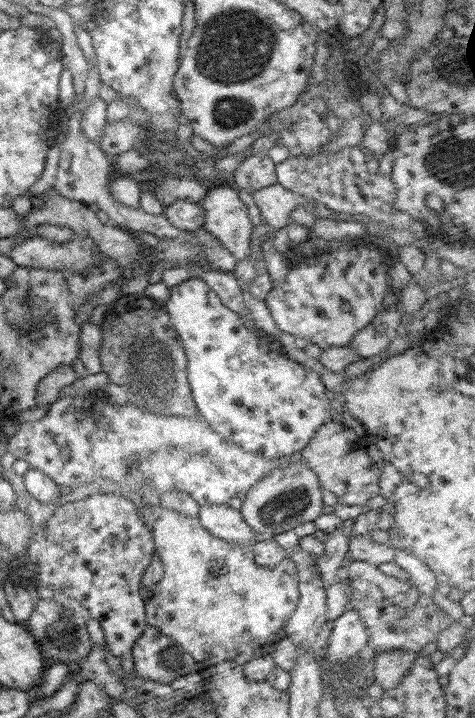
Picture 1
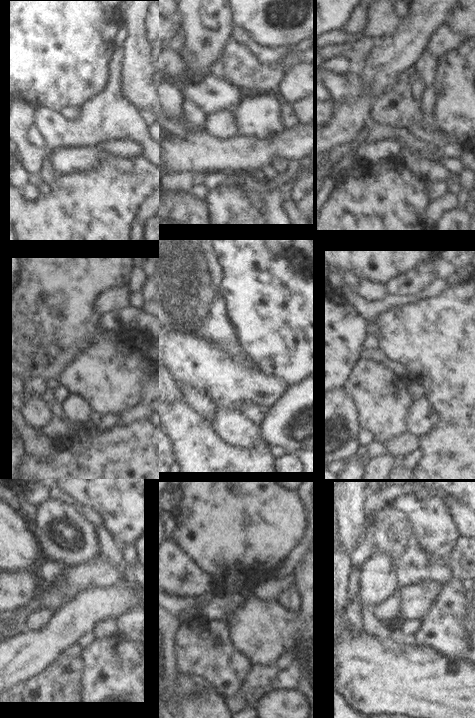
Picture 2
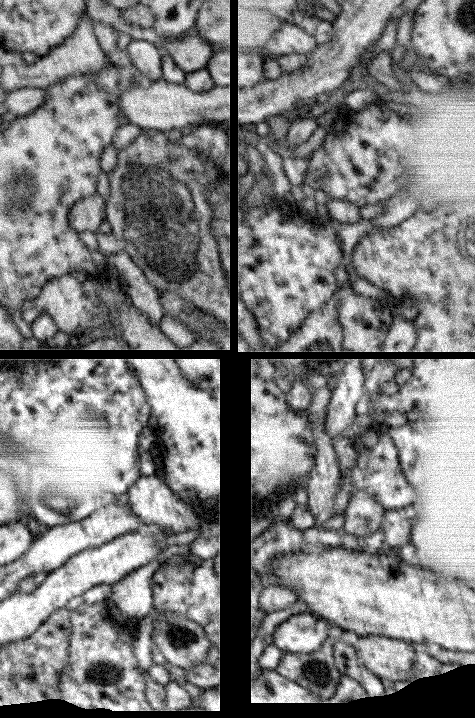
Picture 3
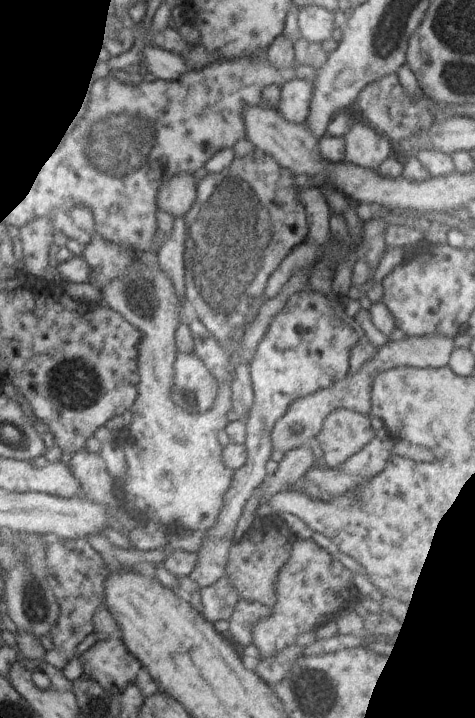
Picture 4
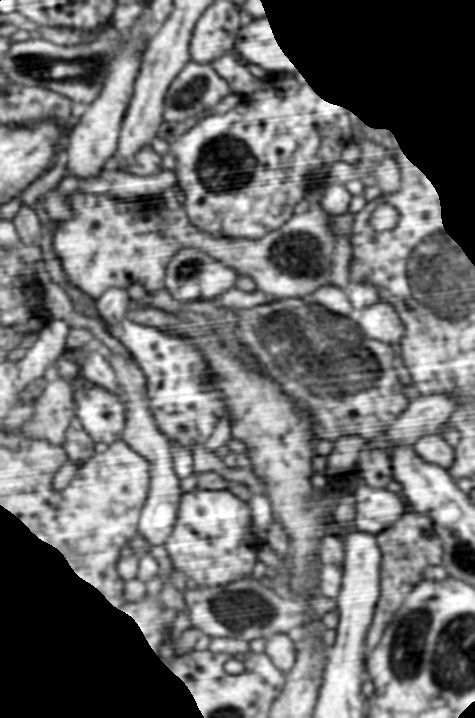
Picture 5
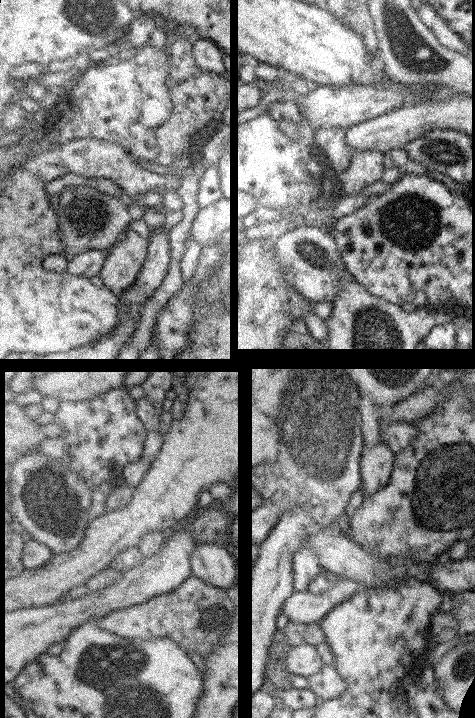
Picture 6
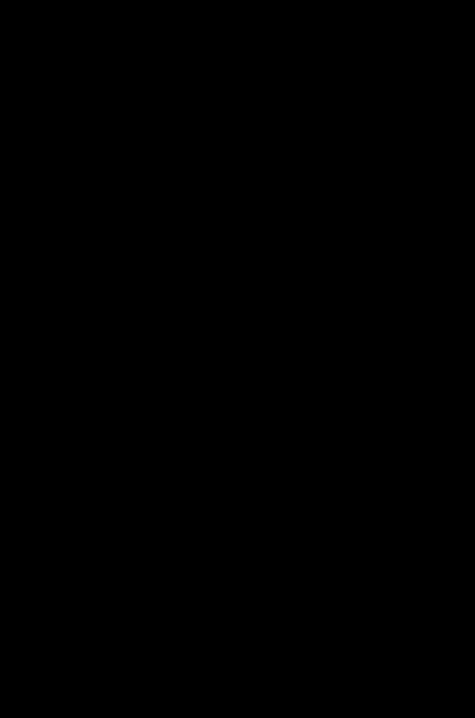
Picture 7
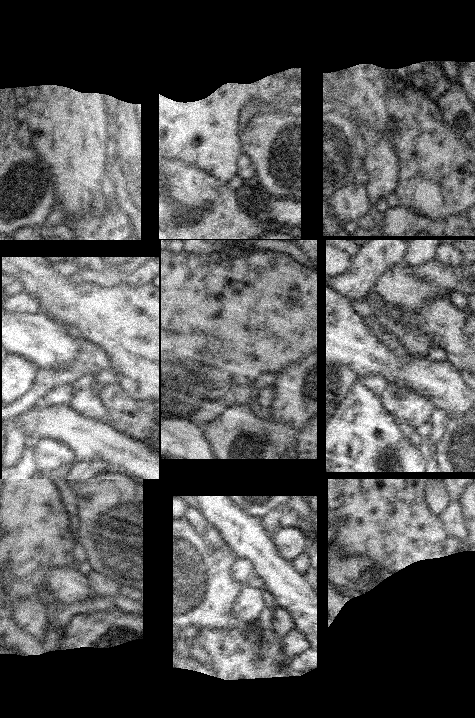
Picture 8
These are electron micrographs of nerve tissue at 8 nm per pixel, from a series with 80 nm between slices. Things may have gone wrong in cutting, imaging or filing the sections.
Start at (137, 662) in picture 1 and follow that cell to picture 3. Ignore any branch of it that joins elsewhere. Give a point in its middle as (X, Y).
(149, 500)

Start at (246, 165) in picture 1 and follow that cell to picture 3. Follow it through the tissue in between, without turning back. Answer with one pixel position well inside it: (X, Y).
(288, 38)

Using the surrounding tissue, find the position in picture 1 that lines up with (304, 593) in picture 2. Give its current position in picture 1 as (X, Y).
(293, 667)

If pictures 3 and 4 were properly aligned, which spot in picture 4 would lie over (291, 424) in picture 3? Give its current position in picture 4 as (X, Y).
(211, 479)

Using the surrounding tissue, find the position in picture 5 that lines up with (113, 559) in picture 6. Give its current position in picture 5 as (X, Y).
(323, 591)

